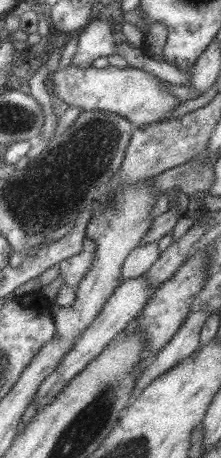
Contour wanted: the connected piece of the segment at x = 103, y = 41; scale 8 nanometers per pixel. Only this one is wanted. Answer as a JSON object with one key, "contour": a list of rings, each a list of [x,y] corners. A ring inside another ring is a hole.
{"contour":[[[97,17],[83,27],[77,37],[77,49],[71,58],[73,67],[91,67],[94,59],[116,53],[110,23]]]}

